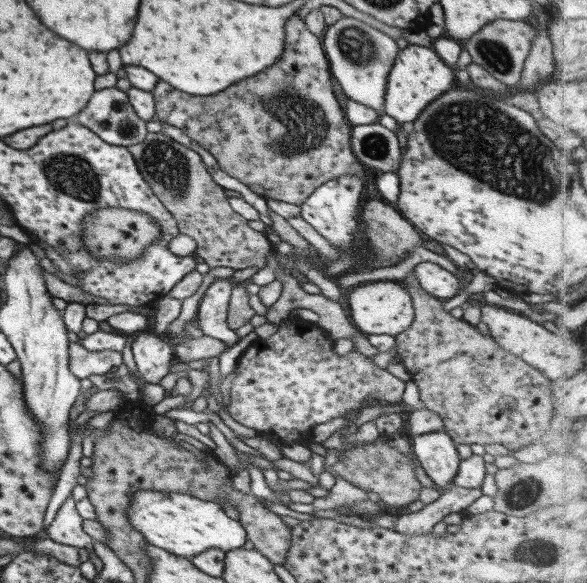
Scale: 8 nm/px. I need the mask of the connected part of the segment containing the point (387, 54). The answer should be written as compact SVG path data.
M342 16L325 28L321 37L322 48L328 61L329 71L339 83L345 97L370 107L382 115L385 79L400 49L386 33L354 18Z

